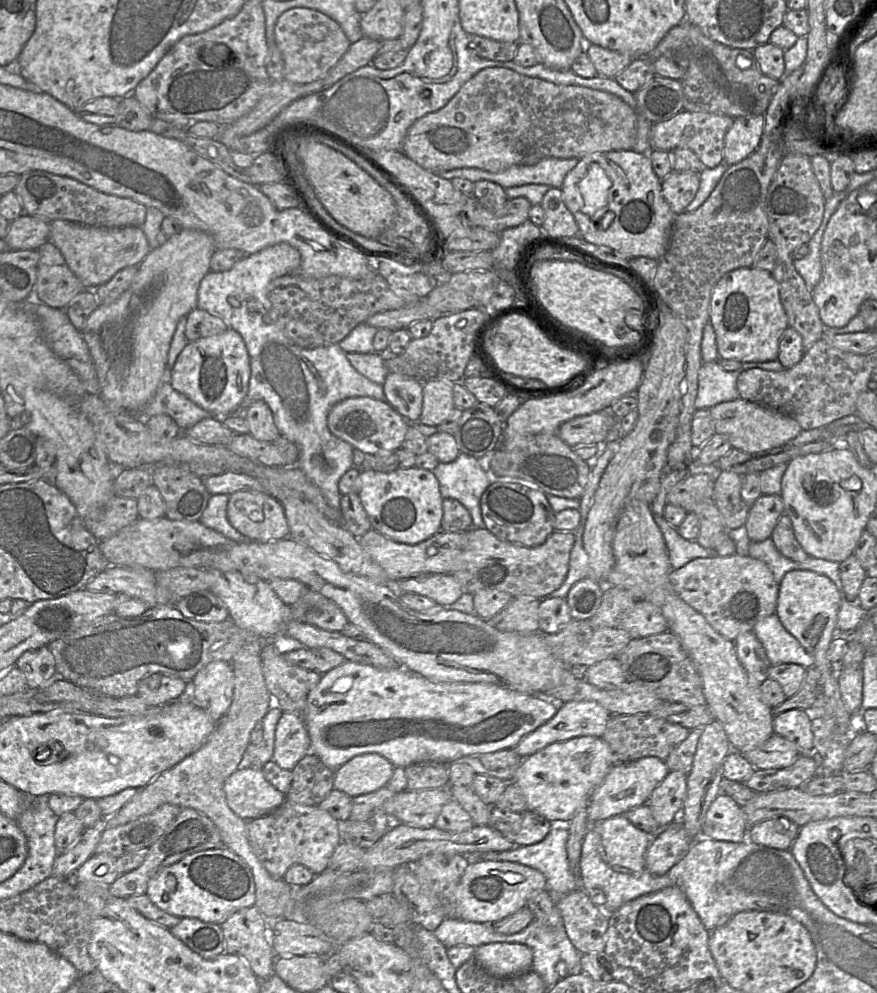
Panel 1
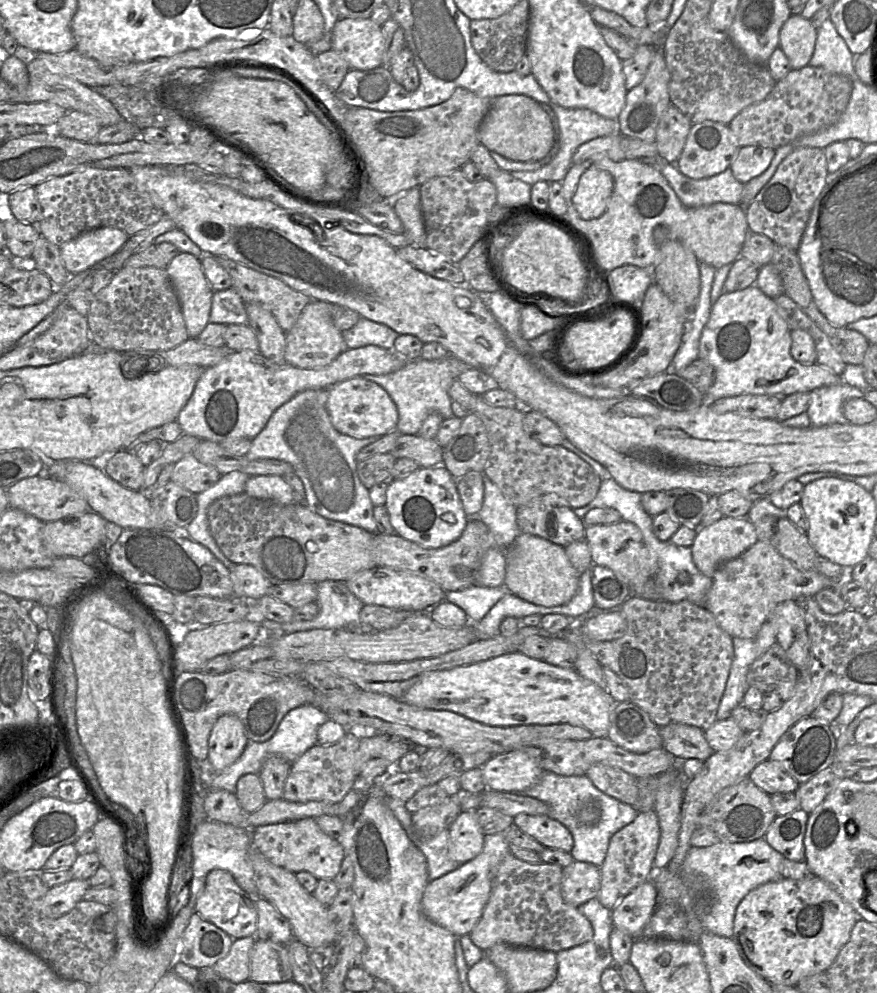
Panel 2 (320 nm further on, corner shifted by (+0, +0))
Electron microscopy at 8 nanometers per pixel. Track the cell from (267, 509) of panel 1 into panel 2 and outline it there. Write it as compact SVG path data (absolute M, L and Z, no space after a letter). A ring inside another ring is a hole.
M257 475L246 481L244 492L251 497L276 501L283 505L304 503L283 476Z

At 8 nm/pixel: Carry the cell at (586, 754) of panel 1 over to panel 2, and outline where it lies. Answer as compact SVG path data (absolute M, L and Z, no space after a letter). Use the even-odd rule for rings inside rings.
M520 750L494 755L481 768L487 789L513 793L522 793L537 783L544 772Z

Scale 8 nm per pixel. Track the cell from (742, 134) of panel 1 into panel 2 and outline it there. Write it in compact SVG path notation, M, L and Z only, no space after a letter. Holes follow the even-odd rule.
M757 145L740 147L736 158L730 165L736 180L745 184L762 174L770 165L775 150Z

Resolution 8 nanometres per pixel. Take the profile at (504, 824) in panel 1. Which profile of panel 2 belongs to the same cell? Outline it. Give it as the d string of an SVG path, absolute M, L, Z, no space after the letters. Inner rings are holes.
M518 814L514 825L525 834L532 836L544 847L571 852L574 839L567 827L548 815Z

